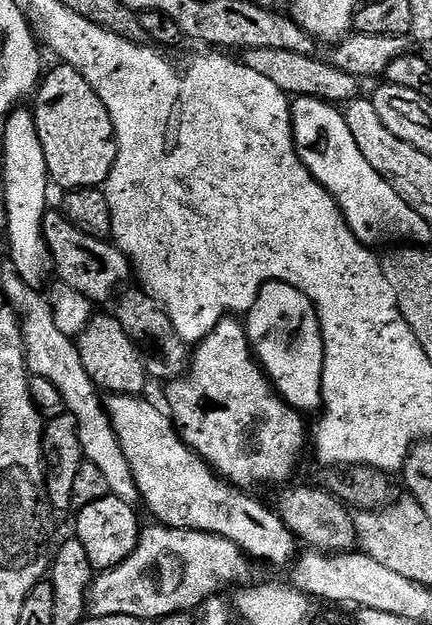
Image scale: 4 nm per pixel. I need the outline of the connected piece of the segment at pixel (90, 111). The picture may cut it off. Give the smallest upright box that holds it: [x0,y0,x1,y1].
[33,64,117,192]

